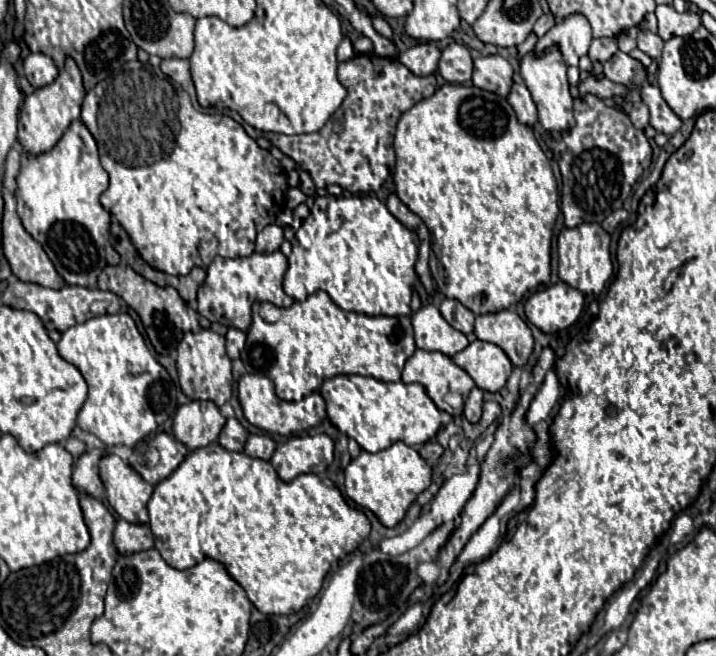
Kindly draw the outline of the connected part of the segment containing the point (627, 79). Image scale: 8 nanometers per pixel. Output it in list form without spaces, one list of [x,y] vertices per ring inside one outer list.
[[[620,50],[604,64],[604,74],[612,82],[624,84],[630,88],[638,88],[646,80],[644,66]]]

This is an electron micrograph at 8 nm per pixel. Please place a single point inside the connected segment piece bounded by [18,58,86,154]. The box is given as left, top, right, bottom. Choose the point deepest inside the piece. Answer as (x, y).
(45, 115)

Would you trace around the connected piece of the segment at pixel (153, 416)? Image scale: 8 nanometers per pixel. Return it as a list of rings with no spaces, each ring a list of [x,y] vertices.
[[[104,314],[68,328],[62,332],[58,352],[66,362],[74,364],[88,382],[88,400],[78,412],[78,426],[98,436],[106,448],[136,446],[136,442],[140,442],[150,432],[156,432],[156,428],[176,412],[176,386],[166,368],[150,354],[130,314]]]

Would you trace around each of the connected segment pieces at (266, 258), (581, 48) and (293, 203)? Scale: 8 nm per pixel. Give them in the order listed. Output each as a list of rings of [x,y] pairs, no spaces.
[[[276,250],[272,254],[252,254],[246,258],[220,258],[216,256],[206,270],[206,280],[198,290],[198,314],[210,322],[224,324],[228,328],[238,328],[242,332],[250,330],[250,306],[258,300],[276,302],[276,306],[292,306],[292,298],[282,290],[282,278],[288,268],[286,256]]]
[[[572,14],[562,24],[552,26],[536,42],[534,54],[542,54],[544,50],[558,46],[558,50],[564,58],[564,64],[578,66],[578,58],[580,58],[580,54],[588,54],[590,42],[592,42],[592,30],[590,30],[588,20],[580,14]]]
[[[290,187],[286,193],[286,197],[287,208],[290,210],[307,200],[307,196],[298,187]]]

